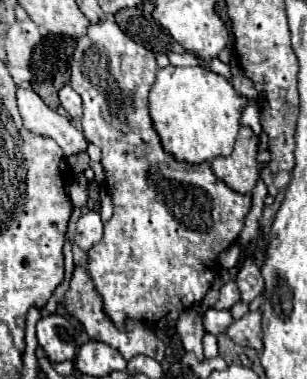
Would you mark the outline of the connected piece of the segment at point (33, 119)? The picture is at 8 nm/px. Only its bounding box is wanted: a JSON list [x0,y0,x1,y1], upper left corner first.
[17,88,87,156]

